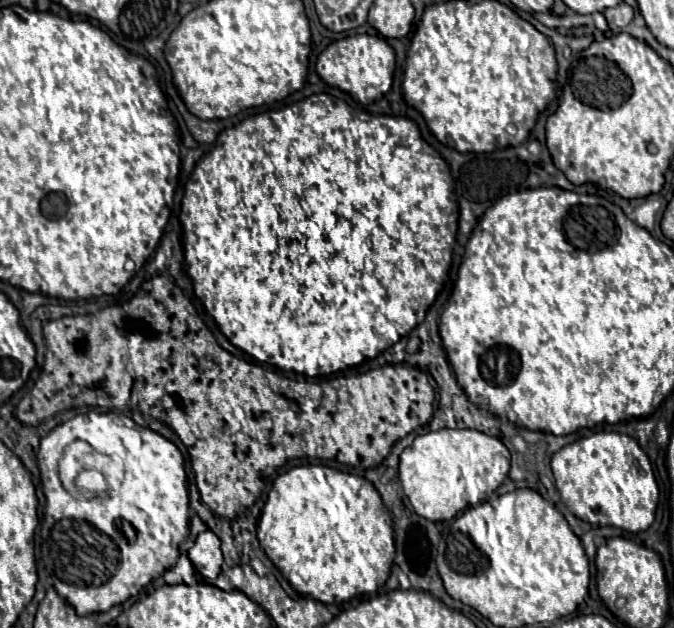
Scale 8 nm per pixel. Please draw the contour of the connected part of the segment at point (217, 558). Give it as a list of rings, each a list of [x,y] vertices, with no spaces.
[[[212,530],[202,532],[196,538],[194,546],[188,550],[188,558],[204,578],[214,580],[220,574],[220,566],[224,562],[218,536]]]

